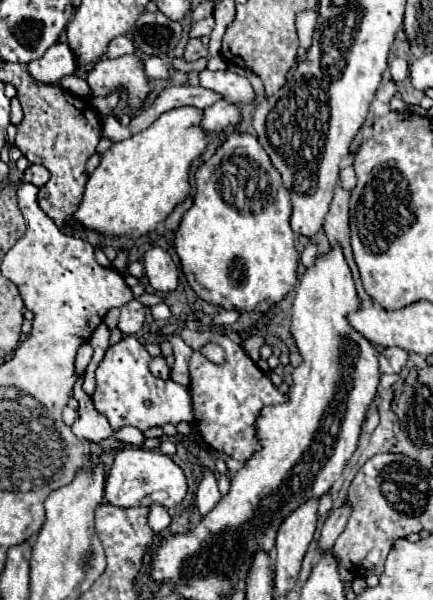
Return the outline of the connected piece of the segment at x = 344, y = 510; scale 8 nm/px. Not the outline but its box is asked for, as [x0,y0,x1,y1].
[319,504,351,552]

